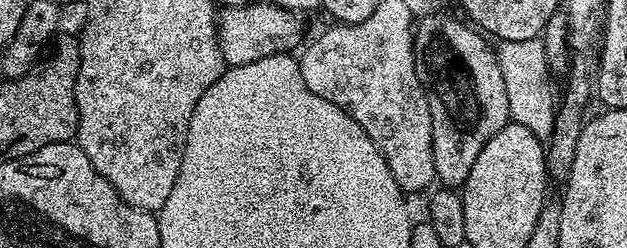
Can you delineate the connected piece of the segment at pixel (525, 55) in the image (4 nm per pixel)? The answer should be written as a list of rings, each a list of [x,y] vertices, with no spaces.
[[[543,40],[501,41],[496,49],[496,58],[502,67],[502,83],[506,83],[509,118],[515,124],[526,127],[526,131],[534,131],[538,138],[551,137],[556,122],[558,97],[552,94],[553,78],[546,63]]]

